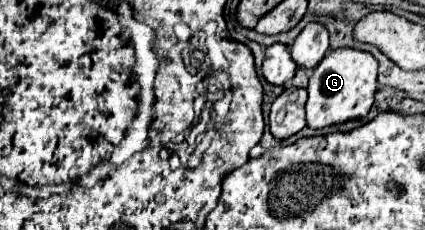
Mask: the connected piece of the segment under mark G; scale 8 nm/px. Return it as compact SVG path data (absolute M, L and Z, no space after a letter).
M336 48L328 50L324 60L314 68L308 84L306 102L306 122L310 128L324 128L330 124L340 124L350 118L362 118L370 112L374 104L374 94L378 76L378 60L364 50L356 48Z

